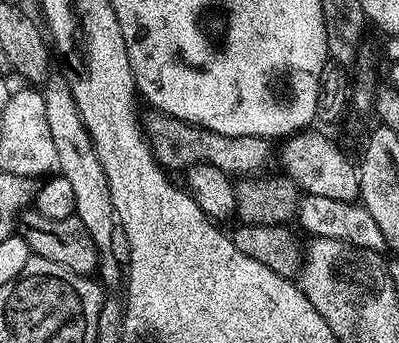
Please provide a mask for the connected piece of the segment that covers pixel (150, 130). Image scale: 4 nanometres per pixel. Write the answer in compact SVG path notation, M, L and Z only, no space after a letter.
M153 110L150 113L146 120L144 117L143 131L153 149L154 158L166 170L184 170L190 164L206 162L230 174L245 174L260 169L257 167L265 160L266 141L260 136L224 136L199 128L196 124L188 124L186 120L169 116L166 112Z

